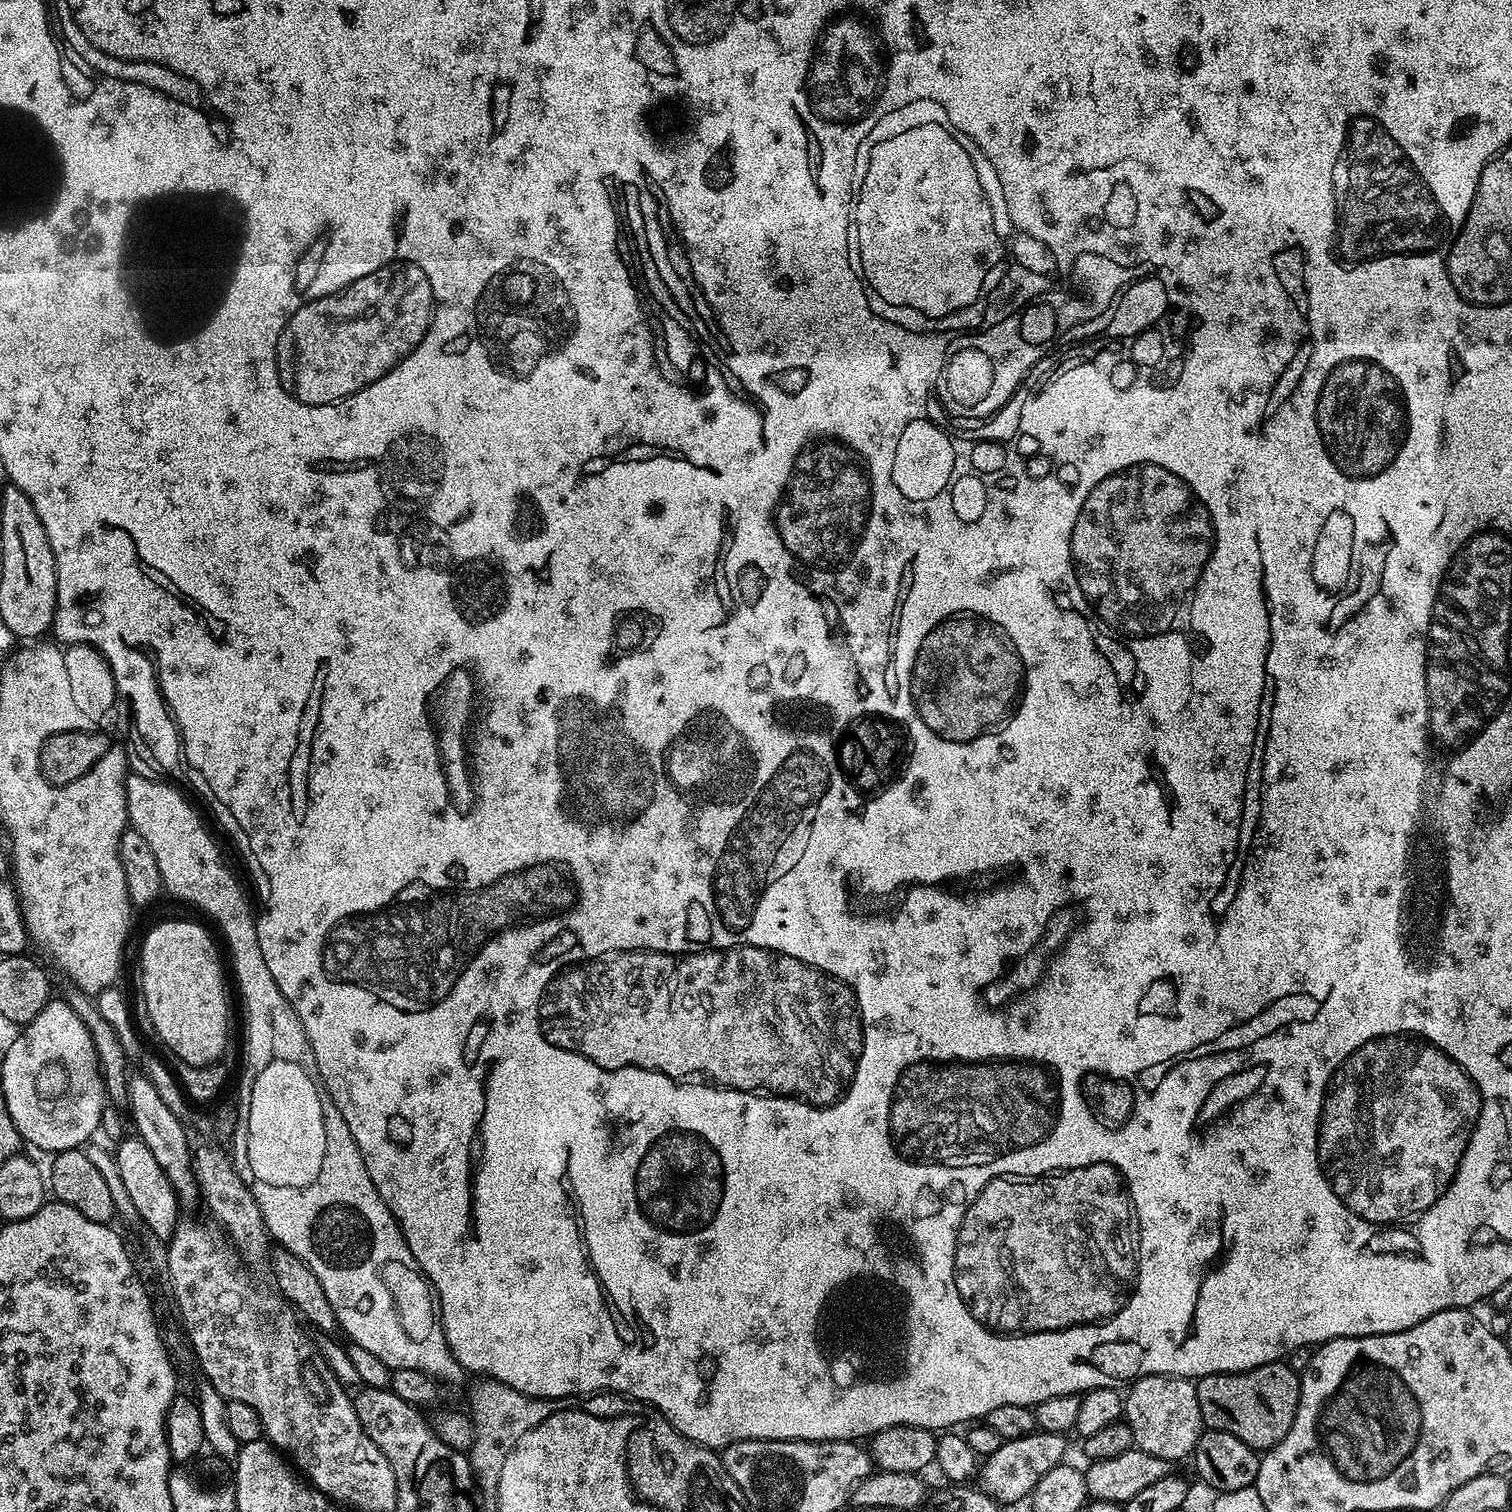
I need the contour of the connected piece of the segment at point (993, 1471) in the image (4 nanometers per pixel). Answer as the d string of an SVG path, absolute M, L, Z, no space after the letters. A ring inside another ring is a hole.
M1035 1431L1026 1438L1005 1440L997 1448L991 1449L983 1457L978 1473L978 1487L980 1491L992 1497L1001 1505L1007 1506L1015 1500L1031 1497L1036 1483L1044 1474L1048 1474L1054 1467L1059 1466L1068 1452L1067 1435L1058 1432Z

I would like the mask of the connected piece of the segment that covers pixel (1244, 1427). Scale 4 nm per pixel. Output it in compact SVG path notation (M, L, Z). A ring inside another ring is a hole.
M1286 1362L1263 1364L1248 1372L1199 1377L1196 1393L1209 1429L1229 1432L1257 1450L1273 1448L1290 1430L1300 1401L1300 1376Z

